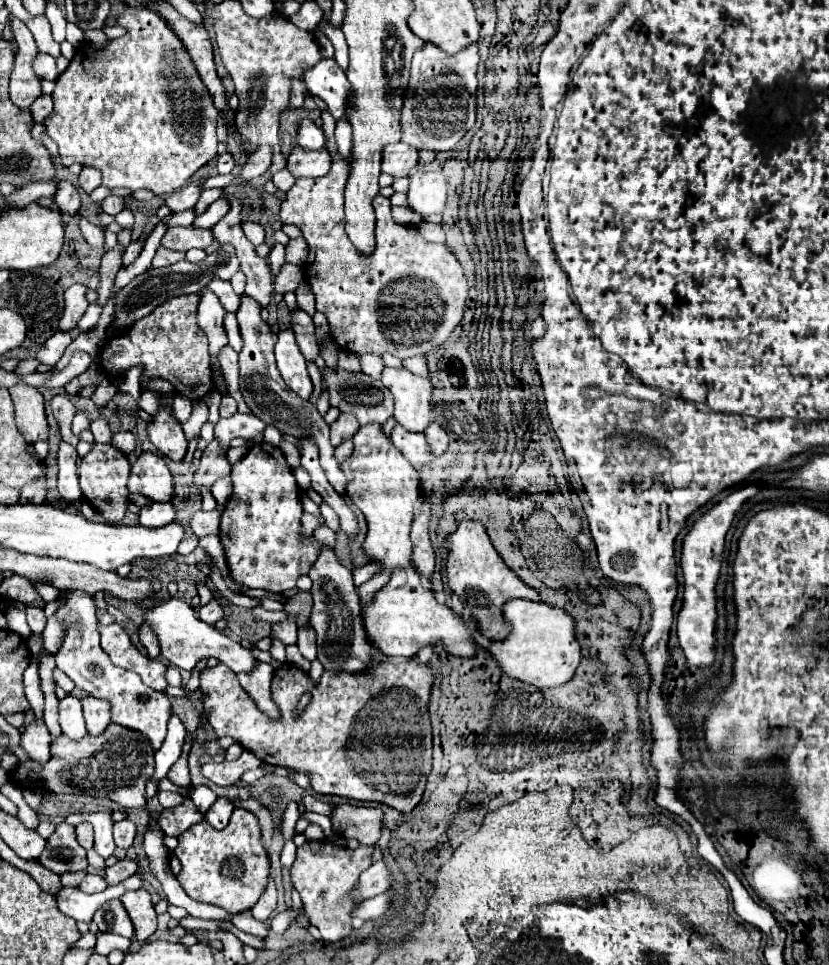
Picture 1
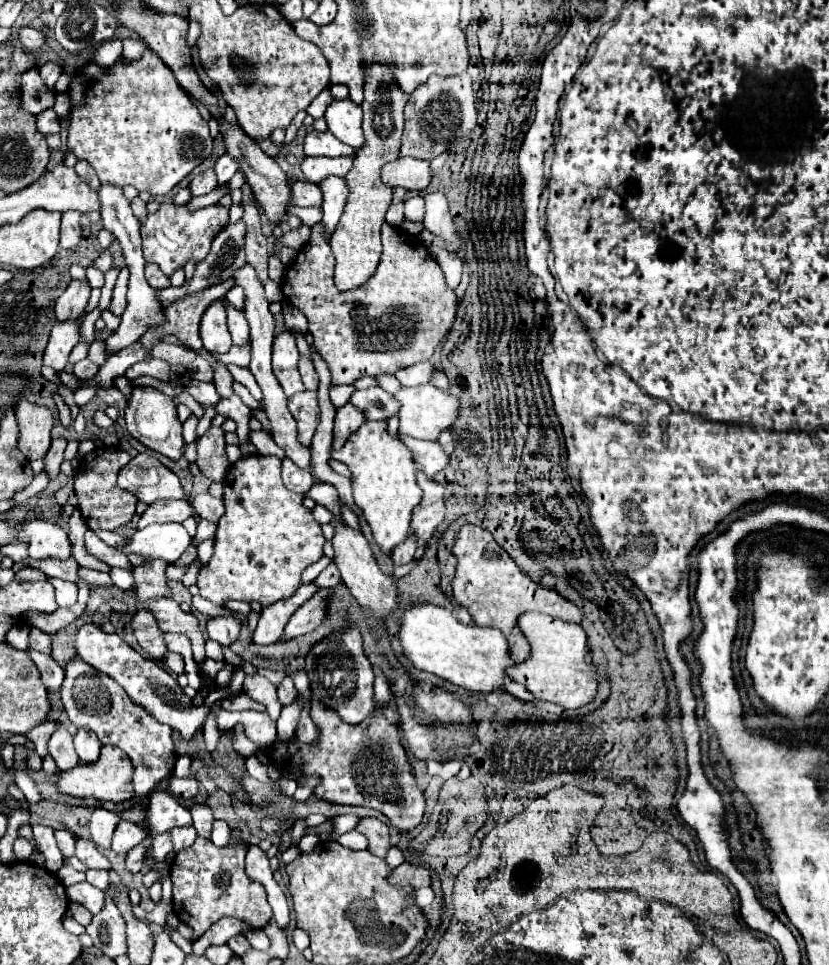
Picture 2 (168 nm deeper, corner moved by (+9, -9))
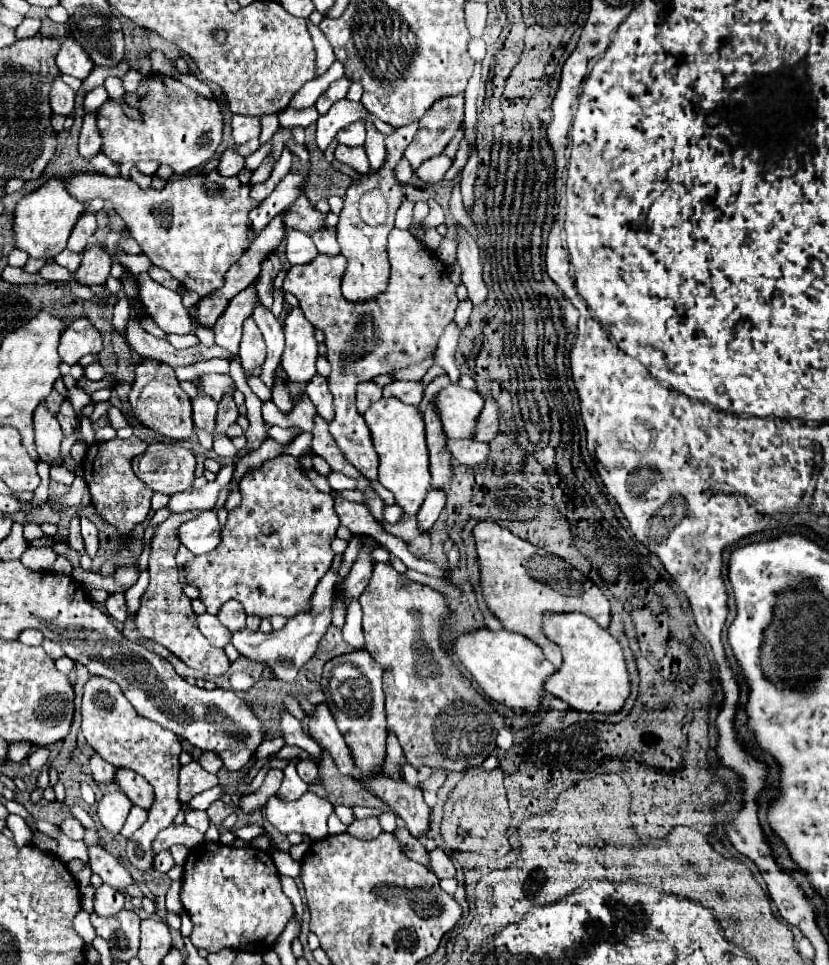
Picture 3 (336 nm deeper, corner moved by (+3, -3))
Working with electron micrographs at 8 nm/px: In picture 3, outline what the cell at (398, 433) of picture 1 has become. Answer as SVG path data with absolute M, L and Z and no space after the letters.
M471 439L461 441L449 441L445 445L453 457L453 465L479 465L487 459L489 447L487 443L477 443Z

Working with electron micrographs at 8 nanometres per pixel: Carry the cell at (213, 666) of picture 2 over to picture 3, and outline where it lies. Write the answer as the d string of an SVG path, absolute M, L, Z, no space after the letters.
M189 511L181 515L171 515L161 525L157 525L155 535L151 539L151 555L149 555L149 587L141 595L141 605L135 613L135 623L137 629L143 637L167 647L175 657L179 657L187 667L197 669L209 677L221 677L227 673L231 661L227 659L223 649L215 649L209 645L209 641L197 631L195 621L193 621L193 611L189 597L183 593L181 581L179 581L179 571L175 565L175 555L180 546L177 537L177 529L181 523L197 517L199 513Z

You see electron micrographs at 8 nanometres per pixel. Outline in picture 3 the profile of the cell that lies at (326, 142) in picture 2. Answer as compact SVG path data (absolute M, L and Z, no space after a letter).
M355 121L355 123L347 125L347 127L343 127L343 129L335 135L335 139L337 139L341 145L361 147L361 145L365 143L365 127L363 127L359 121Z

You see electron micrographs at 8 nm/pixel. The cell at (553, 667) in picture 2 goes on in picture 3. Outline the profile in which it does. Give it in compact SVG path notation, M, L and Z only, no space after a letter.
M545 613L543 633L563 653L561 669L545 681L545 691L577 711L617 713L629 695L629 673L615 637L583 613Z

